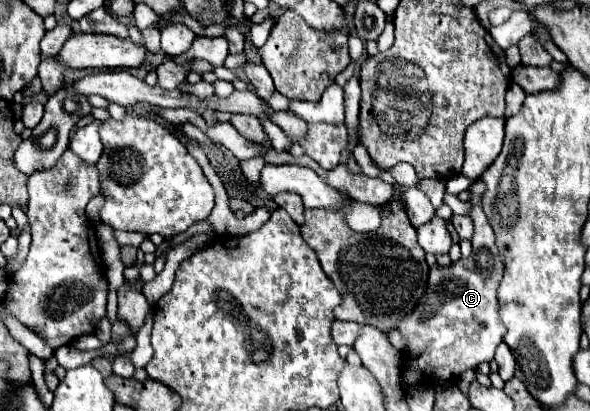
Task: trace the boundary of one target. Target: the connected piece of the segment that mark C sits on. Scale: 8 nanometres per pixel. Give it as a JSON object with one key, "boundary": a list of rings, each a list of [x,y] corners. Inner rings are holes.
{"boundary":[[[475,180],[469,186],[469,216],[453,216],[451,222],[459,234],[459,240],[471,240],[473,252],[465,260],[461,258],[449,268],[431,268],[427,292],[417,310],[399,322],[399,332],[407,338],[407,366],[419,368],[423,376],[439,380],[455,380],[463,370],[477,368],[481,362],[491,362],[497,344],[503,340],[505,328],[499,320],[497,288],[503,278],[501,254],[495,246],[495,234],[487,224],[481,210],[481,196],[485,184]],[[475,226],[475,234],[471,238]]]}

